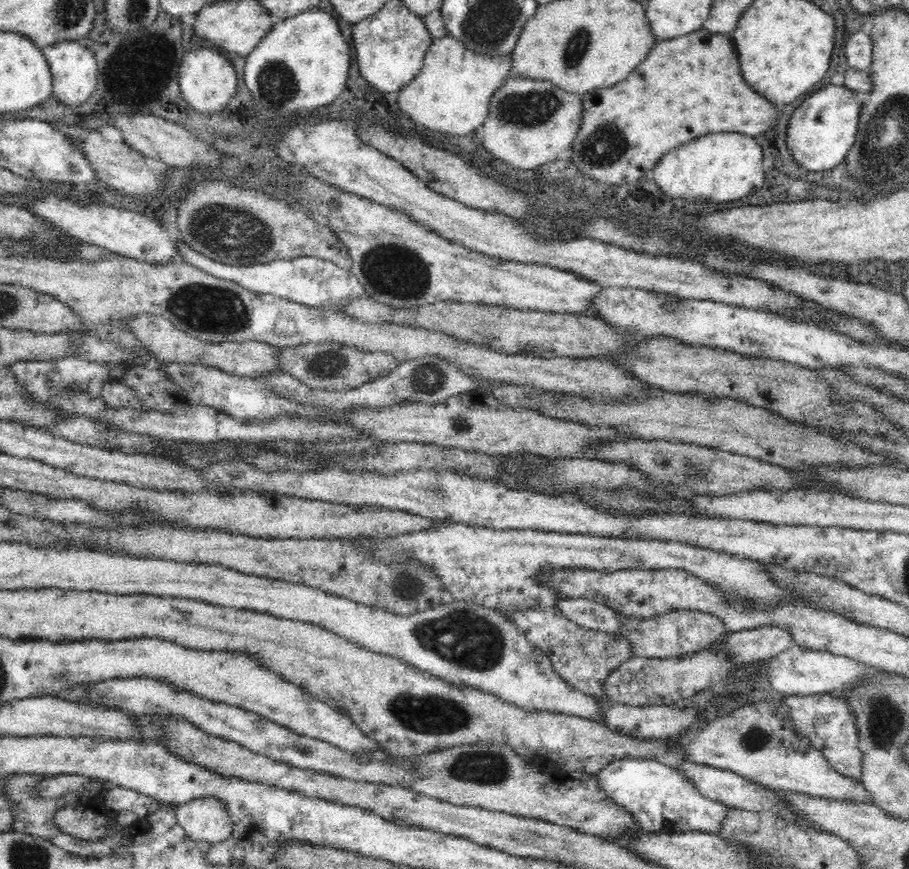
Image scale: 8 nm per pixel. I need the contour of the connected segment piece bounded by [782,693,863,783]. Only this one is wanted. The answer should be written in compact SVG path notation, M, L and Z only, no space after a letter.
M792 694L783 697L784 711L792 717L797 732L801 732L822 751L826 760L840 774L860 782L863 772L863 752L859 747L859 730L856 715L842 694Z

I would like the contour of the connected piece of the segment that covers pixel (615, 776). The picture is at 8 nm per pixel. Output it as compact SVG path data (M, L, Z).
M614 758L600 768L596 779L606 796L626 810L642 831L702 830L718 835L728 807L703 797L676 767L655 758Z

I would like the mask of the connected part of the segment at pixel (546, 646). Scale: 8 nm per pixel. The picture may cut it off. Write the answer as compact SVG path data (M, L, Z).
M559 607L518 609L515 613L504 615L518 625L532 644L541 648L544 654L550 657L555 671L564 679L564 682L590 697L609 703L609 696L605 691L605 680L610 673L632 656L631 643L626 637L582 628L578 623L566 619Z

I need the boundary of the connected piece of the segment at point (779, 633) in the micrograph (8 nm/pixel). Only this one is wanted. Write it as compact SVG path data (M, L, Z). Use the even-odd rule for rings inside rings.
M756 626L750 630L741 630L729 634L725 640L737 668L742 668L757 659L777 657L778 654L796 646L793 632L781 626Z

